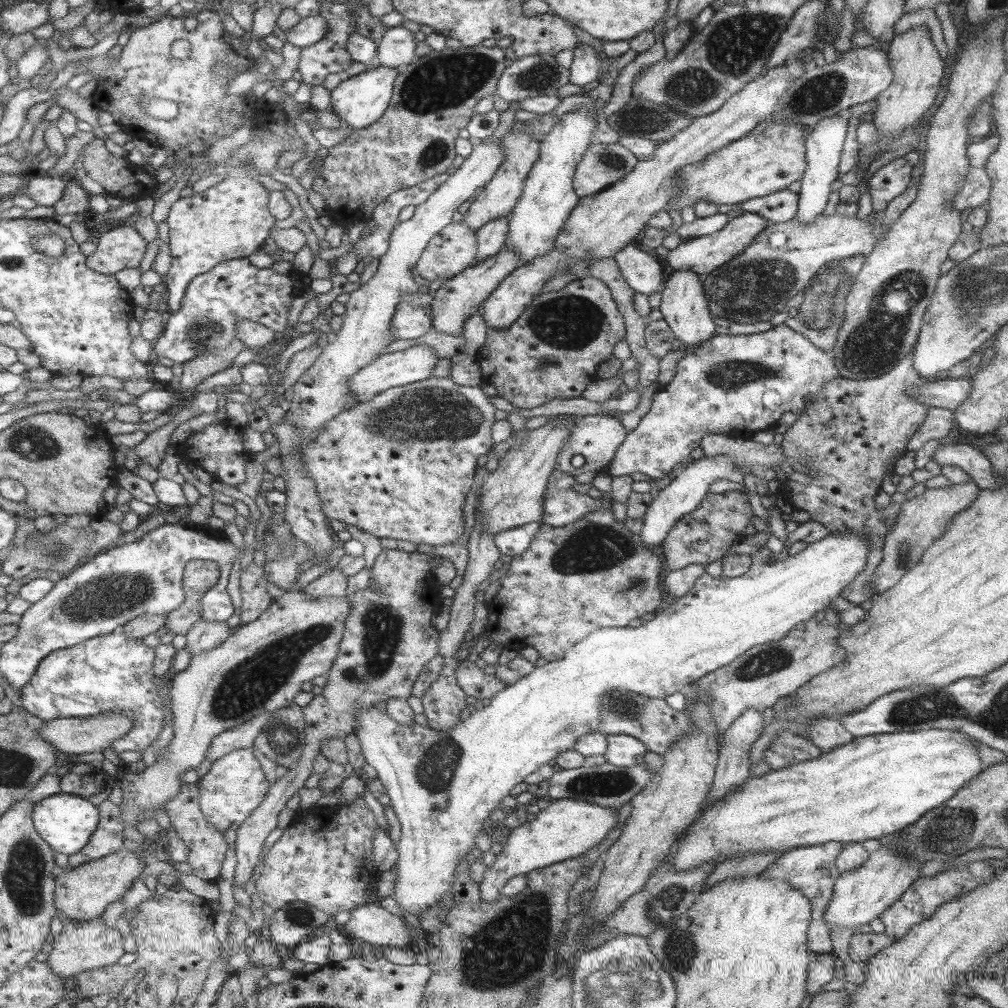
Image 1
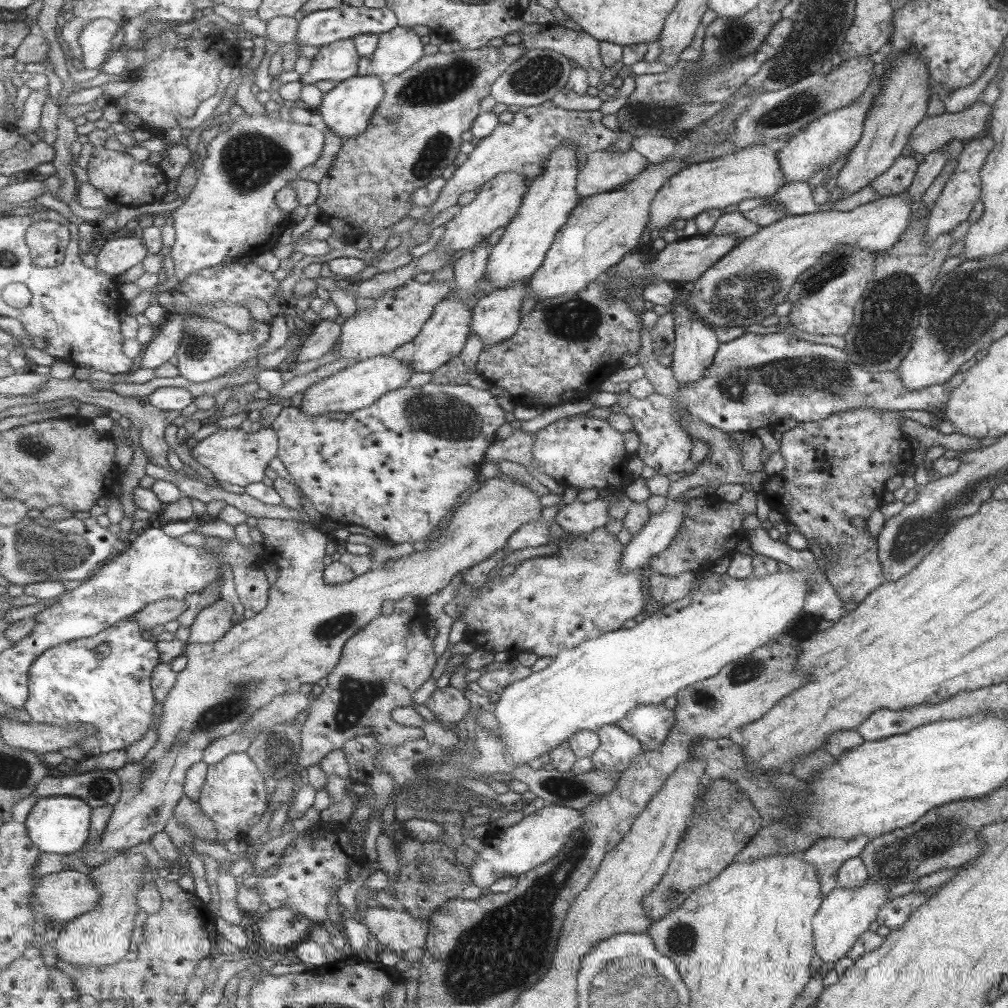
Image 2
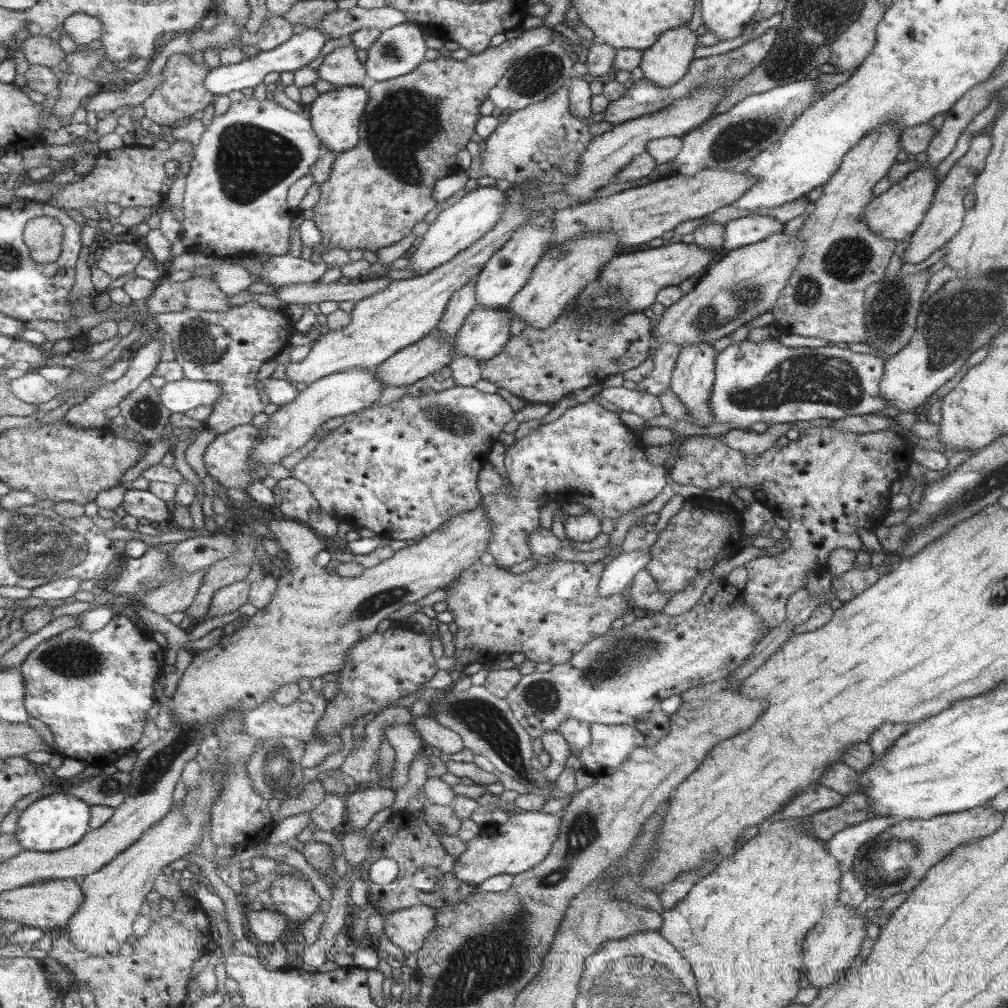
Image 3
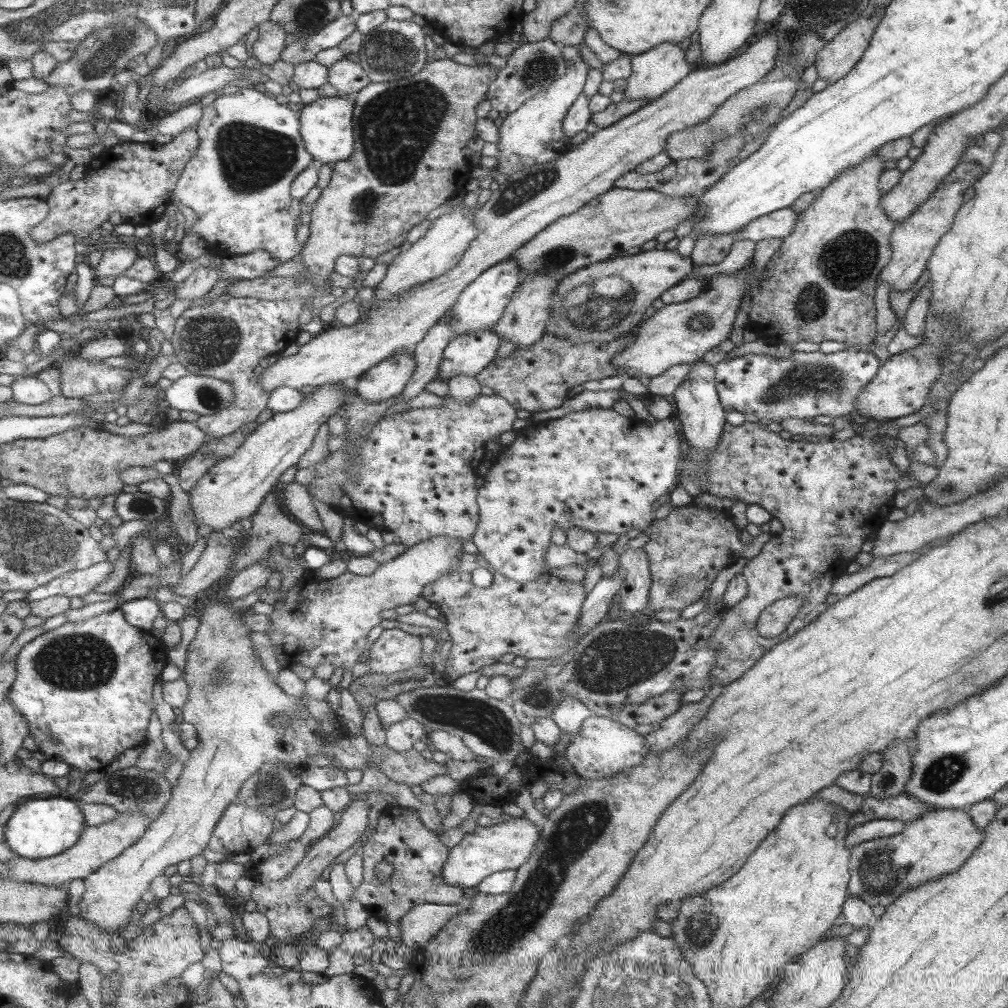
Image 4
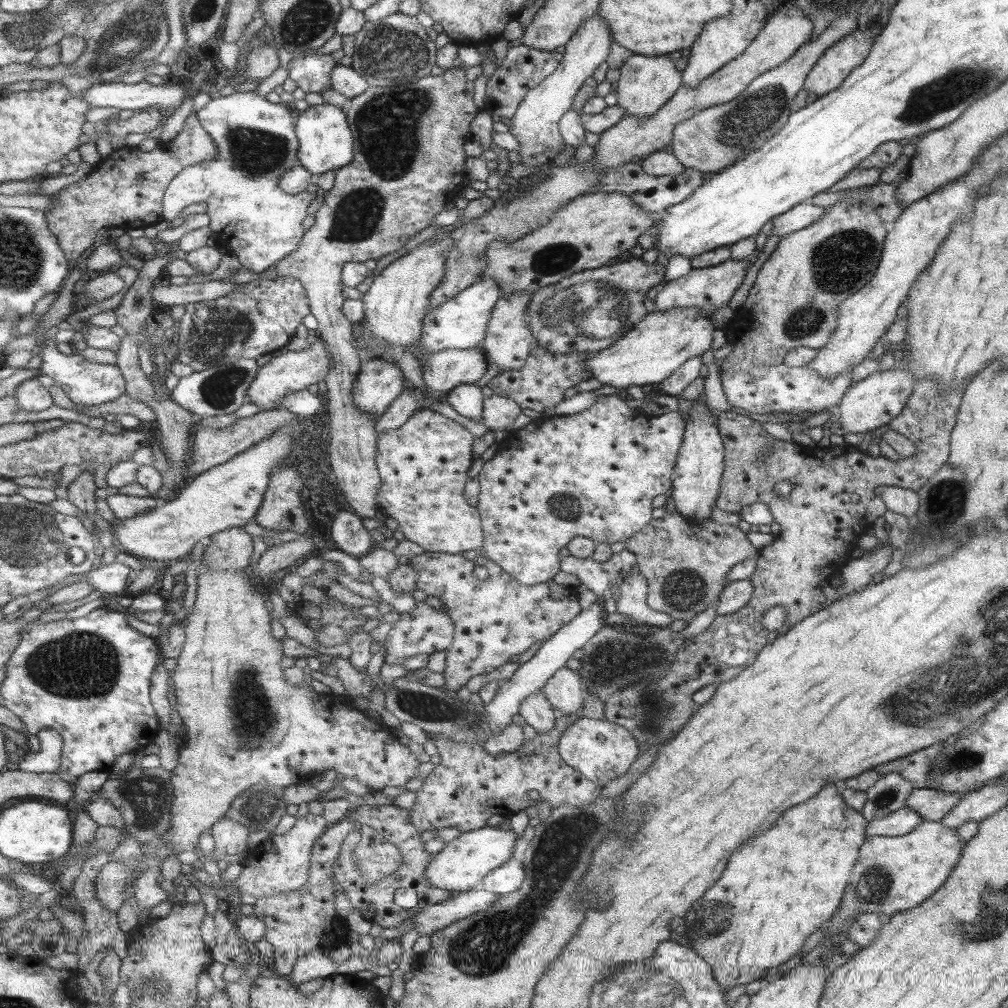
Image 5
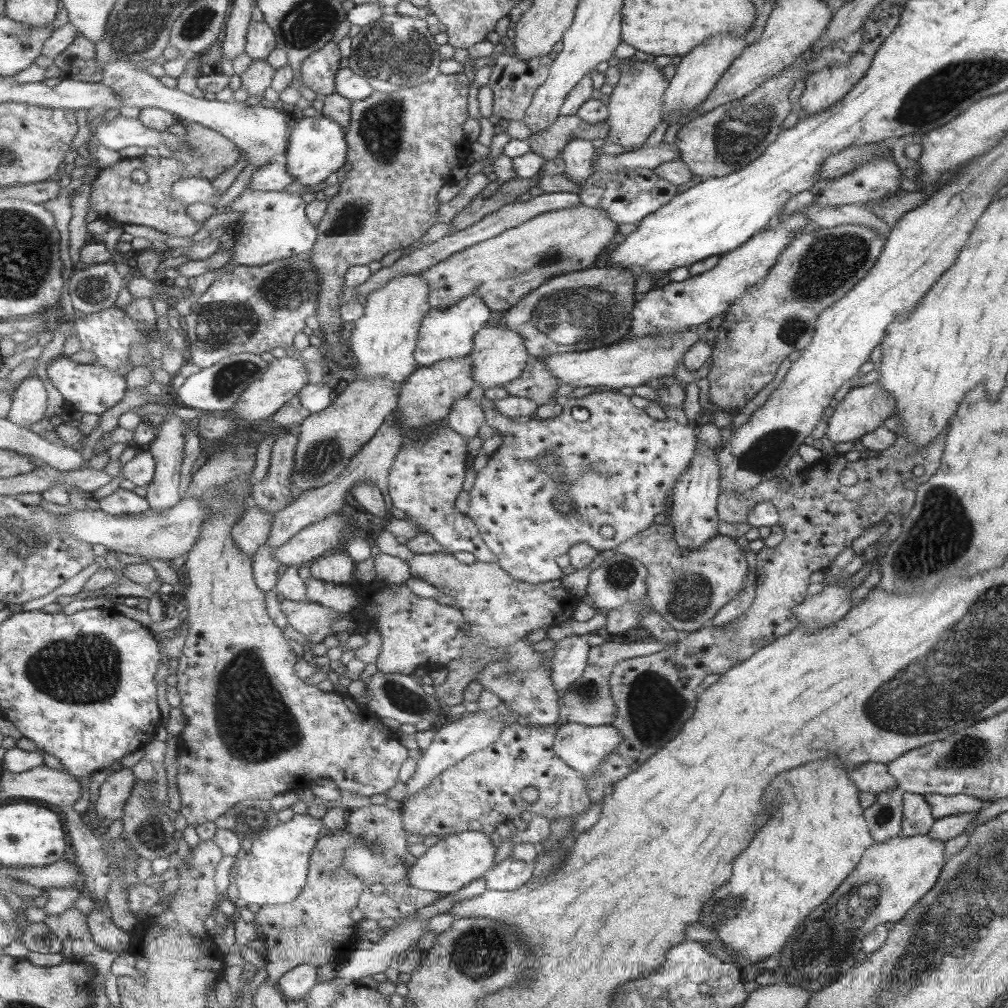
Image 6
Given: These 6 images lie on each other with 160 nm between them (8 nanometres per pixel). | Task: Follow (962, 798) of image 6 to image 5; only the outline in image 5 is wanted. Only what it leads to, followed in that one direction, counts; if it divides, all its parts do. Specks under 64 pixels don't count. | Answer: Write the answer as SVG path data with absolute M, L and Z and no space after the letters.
M927 787L912 789L904 800L904 806L913 809L923 821L937 822L951 810L960 798L959 793L949 794Z

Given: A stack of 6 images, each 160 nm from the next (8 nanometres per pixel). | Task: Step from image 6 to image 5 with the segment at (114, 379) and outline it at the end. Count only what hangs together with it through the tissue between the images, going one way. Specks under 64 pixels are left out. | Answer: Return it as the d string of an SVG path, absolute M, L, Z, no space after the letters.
M47 338L42 342L39 353L41 353L39 374L52 376L75 405L97 406L98 404L117 400L127 394L128 384L120 366L117 364L89 362L75 351L71 355L62 354L57 350L57 345L53 338Z

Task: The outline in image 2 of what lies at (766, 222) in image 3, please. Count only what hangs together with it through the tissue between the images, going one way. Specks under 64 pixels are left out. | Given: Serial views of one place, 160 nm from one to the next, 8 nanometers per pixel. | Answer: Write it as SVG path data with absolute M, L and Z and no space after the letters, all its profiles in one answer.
M755 144L747 146L735 154L719 157L710 161L687 165L674 174L657 193L652 204L652 221L646 232L653 241L660 235L659 228L672 224L677 219L695 218L697 213L707 209L722 209L722 215L709 229L709 234L737 235L740 240L753 234L759 226L747 220L734 207L745 198L765 198L773 196L784 185L784 172L776 157L776 145Z

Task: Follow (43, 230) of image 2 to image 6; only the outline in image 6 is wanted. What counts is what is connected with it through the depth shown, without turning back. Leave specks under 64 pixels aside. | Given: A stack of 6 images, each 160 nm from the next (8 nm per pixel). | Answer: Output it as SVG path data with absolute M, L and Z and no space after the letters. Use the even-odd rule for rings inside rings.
M187 123L186 135L183 135L189 149L195 153L172 152L171 158L161 156L139 156L137 158L122 159L110 167L100 171L93 180L89 199L89 215L101 218L106 223L120 222L122 224L139 224L150 226L171 237L195 236L205 227L205 220L197 222L187 214L186 204L177 202L172 195L172 188L176 182L187 177L203 177L210 181L221 176L232 167L239 158L240 149L213 128L207 128L199 123ZM135 170L147 172L149 179L146 183L138 184L131 180Z

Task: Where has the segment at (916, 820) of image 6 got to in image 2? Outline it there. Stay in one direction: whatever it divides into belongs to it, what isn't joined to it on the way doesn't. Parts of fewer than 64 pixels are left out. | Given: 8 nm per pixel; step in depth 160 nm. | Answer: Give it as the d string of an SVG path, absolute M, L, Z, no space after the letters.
M864 836L855 838L817 838L807 850L800 853L801 860L816 870L820 883L820 897L825 898L835 889L840 866L848 858L858 856L870 840Z

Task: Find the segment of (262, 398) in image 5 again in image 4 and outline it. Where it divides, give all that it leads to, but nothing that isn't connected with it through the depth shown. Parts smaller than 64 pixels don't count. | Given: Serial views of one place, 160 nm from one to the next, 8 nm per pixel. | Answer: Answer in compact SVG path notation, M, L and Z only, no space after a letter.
M763 32L761 39L737 58L707 69L694 68L673 86L673 90L613 126L598 129L561 159L513 173L476 213L480 236L472 242L457 266L427 284L415 286L411 292L395 295L382 303L375 302L370 309L365 308L363 320L353 326L335 324L328 331L323 330L300 346L294 355L278 359L259 371L260 383L271 393L281 387L301 390L305 386L324 387L344 381L356 382L368 370L395 353L414 349L485 271L513 257L513 253L560 218L577 212L594 198L613 190L616 180L624 174L664 153L673 133L708 120L729 97L769 74L769 70L773 70L775 56L775 37Z

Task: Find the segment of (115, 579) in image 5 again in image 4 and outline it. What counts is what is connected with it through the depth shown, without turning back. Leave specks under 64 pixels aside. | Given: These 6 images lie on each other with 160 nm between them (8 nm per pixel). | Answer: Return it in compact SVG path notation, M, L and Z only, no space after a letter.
M109 561L101 562L86 570L72 571L55 578L45 586L31 590L25 600L30 603L61 595L69 598L82 597L89 594L97 584L108 579L111 572L113 564Z

